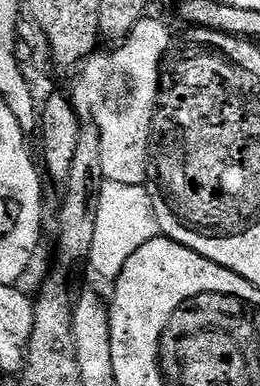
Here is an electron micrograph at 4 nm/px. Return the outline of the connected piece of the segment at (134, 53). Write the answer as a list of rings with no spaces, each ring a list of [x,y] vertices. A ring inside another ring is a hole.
[[[145,16],[136,23],[132,30],[124,35],[120,46],[113,54],[93,52],[84,59],[79,67],[76,79],[72,82],[70,97],[76,113],[87,116],[98,128],[102,140],[101,175],[107,181],[118,184],[145,185],[150,178],[150,167],[144,162],[144,143],[147,141],[148,119],[151,117],[153,98],[156,92],[156,76],[158,64],[162,63],[163,53],[173,35],[156,18]]]

